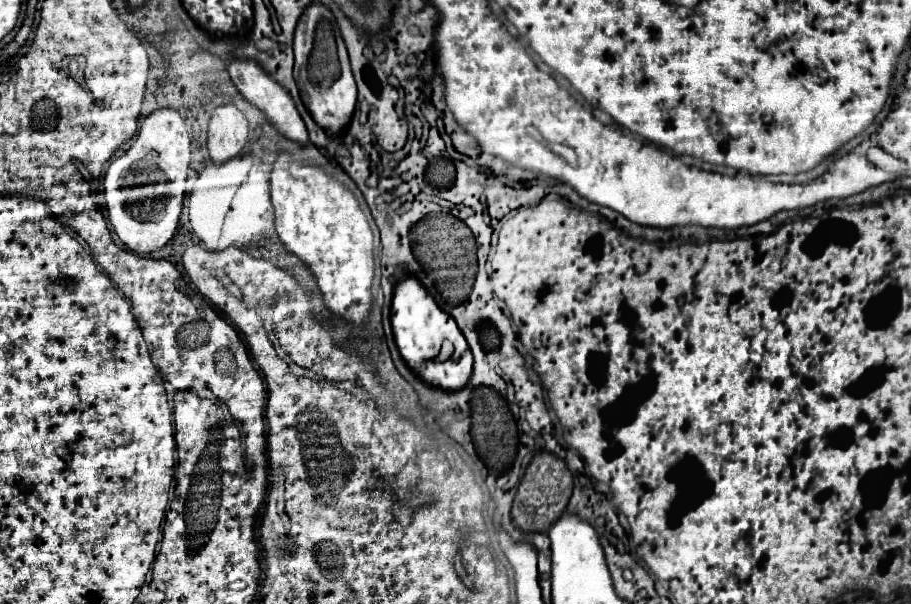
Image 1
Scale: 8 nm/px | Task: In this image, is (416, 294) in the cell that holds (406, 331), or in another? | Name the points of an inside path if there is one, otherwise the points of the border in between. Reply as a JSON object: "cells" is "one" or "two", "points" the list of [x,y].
{"cells":"one","points":[[408,332]]}

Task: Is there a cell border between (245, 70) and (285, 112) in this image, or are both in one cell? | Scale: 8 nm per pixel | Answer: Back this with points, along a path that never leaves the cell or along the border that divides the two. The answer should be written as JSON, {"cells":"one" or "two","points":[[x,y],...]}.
{"cells":"one","points":[[263,84]]}

